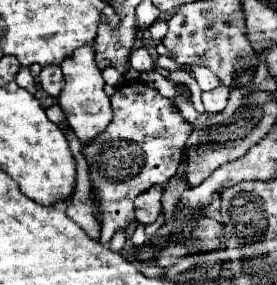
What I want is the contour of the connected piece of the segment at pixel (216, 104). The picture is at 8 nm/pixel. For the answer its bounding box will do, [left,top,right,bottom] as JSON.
[202,86,230,112]

